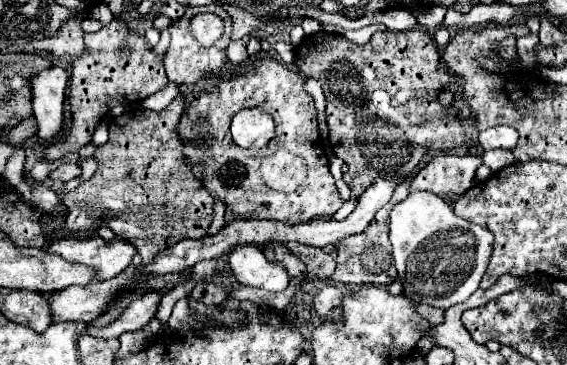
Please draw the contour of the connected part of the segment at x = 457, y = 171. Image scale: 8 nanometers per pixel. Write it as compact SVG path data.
M435 155L411 181L411 191L431 191L435 195L461 195L473 185L481 157Z

